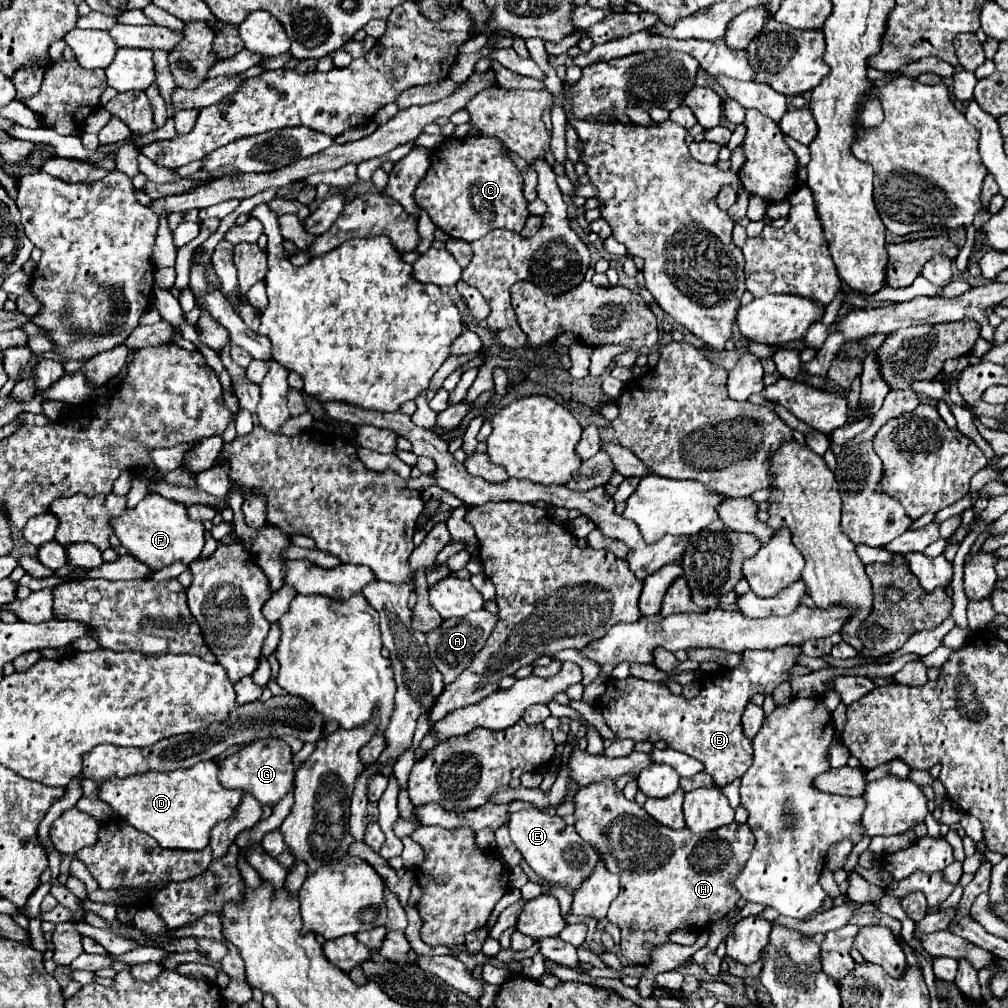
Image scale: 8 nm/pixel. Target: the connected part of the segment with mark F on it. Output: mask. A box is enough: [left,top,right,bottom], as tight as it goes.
[113,495,205,571]

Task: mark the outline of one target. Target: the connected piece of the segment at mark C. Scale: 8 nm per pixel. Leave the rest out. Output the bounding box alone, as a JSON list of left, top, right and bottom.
[415,137,529,241]

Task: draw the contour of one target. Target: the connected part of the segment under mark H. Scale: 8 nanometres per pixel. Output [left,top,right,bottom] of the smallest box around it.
[575,781,753,965]

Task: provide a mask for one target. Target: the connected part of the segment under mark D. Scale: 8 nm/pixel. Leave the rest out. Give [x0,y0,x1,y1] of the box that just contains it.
[99,761,243,851]

